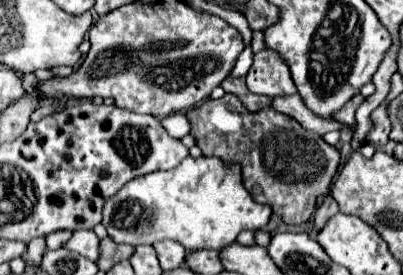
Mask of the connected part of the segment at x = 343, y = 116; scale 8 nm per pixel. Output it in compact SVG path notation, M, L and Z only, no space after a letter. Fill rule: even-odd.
M355 94L341 110L337 110L335 114L333 114L333 118L335 120L339 120L339 122L343 122L343 124L355 124L355 110L357 110L357 106L363 102L363 96L361 94Z

